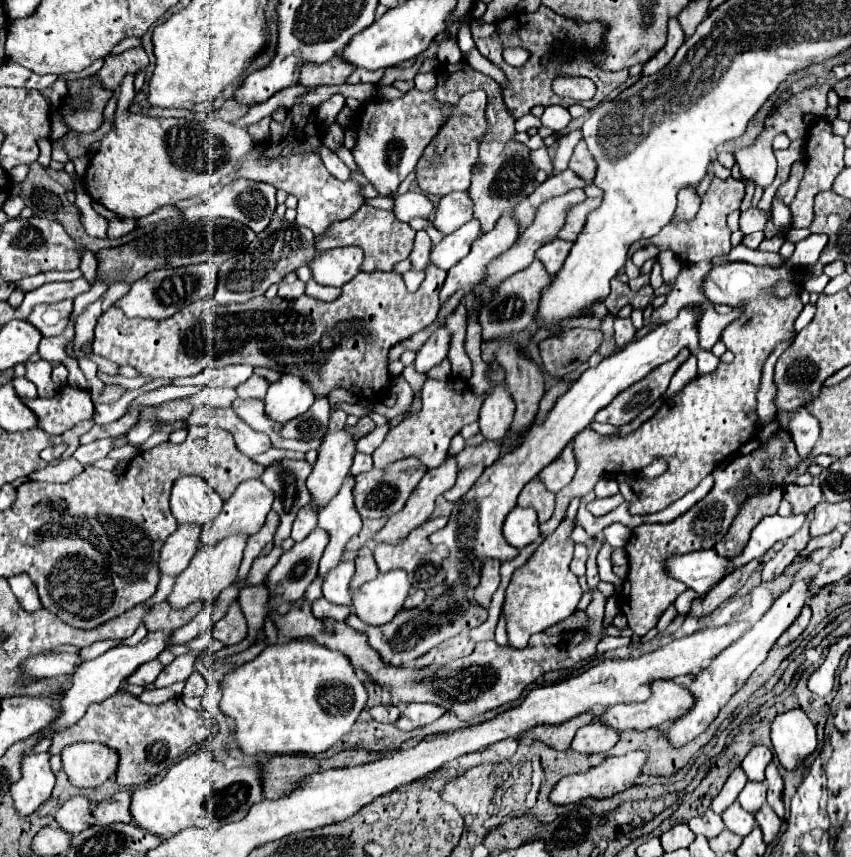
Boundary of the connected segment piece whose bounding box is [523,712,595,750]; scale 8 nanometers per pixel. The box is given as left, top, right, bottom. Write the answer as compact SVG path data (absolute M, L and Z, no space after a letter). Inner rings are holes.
M587 712L587 714L581 714L581 716L575 716L563 724L555 724L555 726L537 726L533 728L531 732L523 734L523 736L529 736L533 740L541 740L545 744L549 744L551 748L555 750L569 750L571 748L571 740L575 736L575 732L589 724L593 720L595 712Z

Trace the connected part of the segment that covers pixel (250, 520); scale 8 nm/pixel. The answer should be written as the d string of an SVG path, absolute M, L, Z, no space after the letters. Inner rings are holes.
M255 478L255 480L245 480L243 484L239 484L239 488L235 490L235 494L225 502L221 514L211 520L209 524L205 524L203 528L203 534L201 534L201 546L215 546L219 540L227 538L229 534L233 532L243 532L243 534L255 534L263 524L265 524L265 518L271 510L271 504L273 504L273 492L271 488L265 488L265 484Z

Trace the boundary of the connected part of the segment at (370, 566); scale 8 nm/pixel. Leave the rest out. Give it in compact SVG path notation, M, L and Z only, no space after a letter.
M363 546L355 558L355 578L351 582L351 588L359 588L363 586L365 582L373 580L377 574L379 574L379 568L375 564L375 558L373 558L373 550Z

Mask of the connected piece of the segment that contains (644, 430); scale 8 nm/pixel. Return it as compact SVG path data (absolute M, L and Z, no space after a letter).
M729 262L725 266L715 266L709 276L703 282L703 292L707 294L707 298L713 304L729 304L731 308L741 308L739 318L735 318L725 330L723 330L723 342L733 346L735 352L735 360L731 364L719 364L719 368L713 374L707 376L699 376L693 378L679 394L675 394L653 418L649 418L647 422L643 422L635 432L619 438L619 436L603 436L599 432L595 432L593 428L585 428L583 432L579 432L573 440L573 454L577 460L577 472L571 480L569 486L565 486L563 490L559 490L555 494L555 512L553 516L543 522L541 534L547 536L551 534L559 522L565 516L567 504L573 496L585 496L591 492L591 488L595 486L595 476L601 474L639 474L639 468L647 468L655 458L663 458L667 462L667 472L661 474L659 478L655 478L653 482L641 482L641 488L632 491L632 485L636 485L636 481L641 478L629 480L619 484L619 491L627 502L631 502L631 514L651 514L657 510L663 510L665 506L669 506L671 502L679 500L681 496L685 496L689 490L693 490L707 474L711 474L723 460L727 460L731 454L735 454L745 442L749 442L749 438L758 432L757 421L758 416L755 414L755 394L757 394L757 386L759 386L759 378L761 378L761 366L765 362L765 358L771 354L773 346L781 340L789 340L795 332L793 322L797 320L797 316L803 310L803 302L799 300L799 294L791 294L787 298L775 298L771 288L781 282L793 282L793 270L785 264L781 268L759 268L747 262Z

